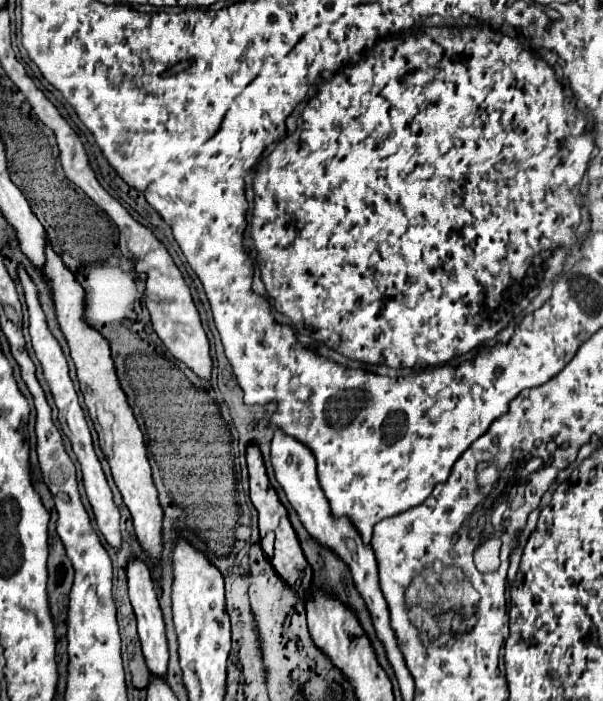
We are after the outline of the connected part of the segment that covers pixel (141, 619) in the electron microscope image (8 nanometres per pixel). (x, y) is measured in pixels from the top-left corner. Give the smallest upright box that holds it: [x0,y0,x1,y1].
[127,559,169,679]

